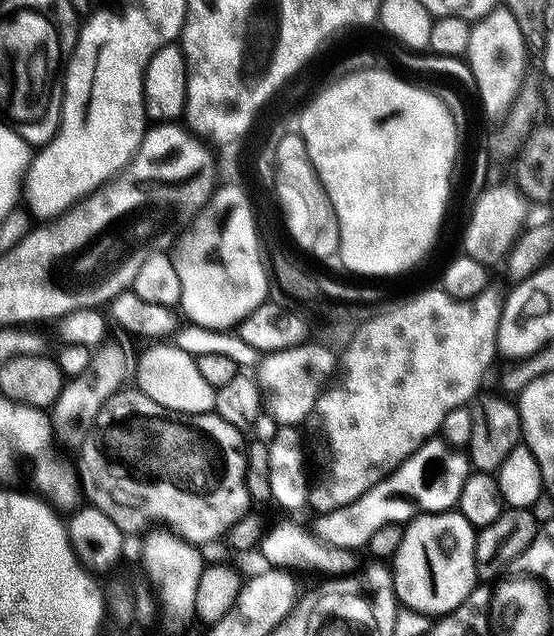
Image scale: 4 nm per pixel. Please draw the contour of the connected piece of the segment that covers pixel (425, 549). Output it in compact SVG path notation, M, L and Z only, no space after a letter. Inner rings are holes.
M456 509L417 514L416 518L404 527L402 545L398 545L398 553L390 560L393 588L399 602L410 610L429 617L445 616L458 609L478 584L474 561L476 532L477 528L472 527L470 521L466 521L466 517L462 517Z

